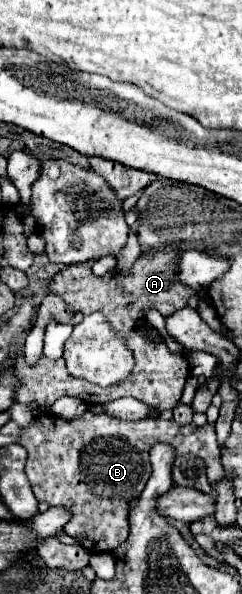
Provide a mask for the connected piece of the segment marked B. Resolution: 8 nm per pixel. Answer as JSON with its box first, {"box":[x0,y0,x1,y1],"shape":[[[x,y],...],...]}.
{"box":[20,412,224,552],"shape":[[[86,412],[84,418],[64,422],[64,418],[56,418],[52,414],[42,414],[38,420],[32,422],[30,428],[22,430],[20,444],[28,450],[28,462],[26,462],[26,476],[30,480],[30,486],[34,490],[34,496],[38,502],[46,502],[50,506],[62,506],[72,510],[72,520],[66,526],[66,534],[76,538],[88,552],[112,552],[116,546],[126,542],[128,538],[128,502],[134,496],[140,496],[148,478],[150,478],[150,460],[148,452],[154,444],[166,442],[176,448],[178,454],[194,454],[200,456],[208,470],[206,474],[212,478],[212,488],[216,482],[224,478],[224,468],[220,464],[220,446],[216,440],[214,424],[206,422],[204,426],[196,424],[178,424],[174,420],[158,420],[158,418],[146,418],[138,422],[120,420],[108,414],[94,414]]]}

